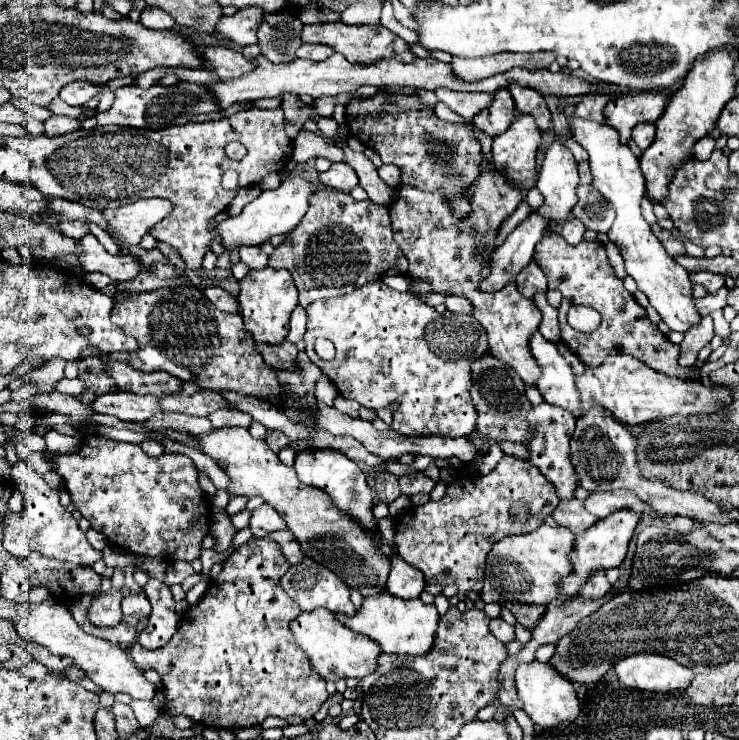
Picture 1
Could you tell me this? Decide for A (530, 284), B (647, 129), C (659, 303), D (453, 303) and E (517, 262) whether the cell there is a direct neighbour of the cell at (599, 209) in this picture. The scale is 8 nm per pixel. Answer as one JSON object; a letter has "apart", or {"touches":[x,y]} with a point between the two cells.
{"A":"apart","B":"apart","C":{"touches":[602,195]},"D":"apart","E":"apart"}

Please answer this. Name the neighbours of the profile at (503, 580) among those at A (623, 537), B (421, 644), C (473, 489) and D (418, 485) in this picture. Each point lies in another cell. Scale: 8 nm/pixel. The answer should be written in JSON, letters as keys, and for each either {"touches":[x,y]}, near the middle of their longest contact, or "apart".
{"A":{"touches":[571,564]},"B":"apart","C":{"touches":[513,534]},"D":"apart"}

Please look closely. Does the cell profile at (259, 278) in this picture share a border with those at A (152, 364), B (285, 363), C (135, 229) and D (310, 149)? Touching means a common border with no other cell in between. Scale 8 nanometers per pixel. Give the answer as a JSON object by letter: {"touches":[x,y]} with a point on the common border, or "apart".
{"A":{"touches":[245,327]},"B":{"touches":[270,344]},"C":"apart","D":"apart"}

